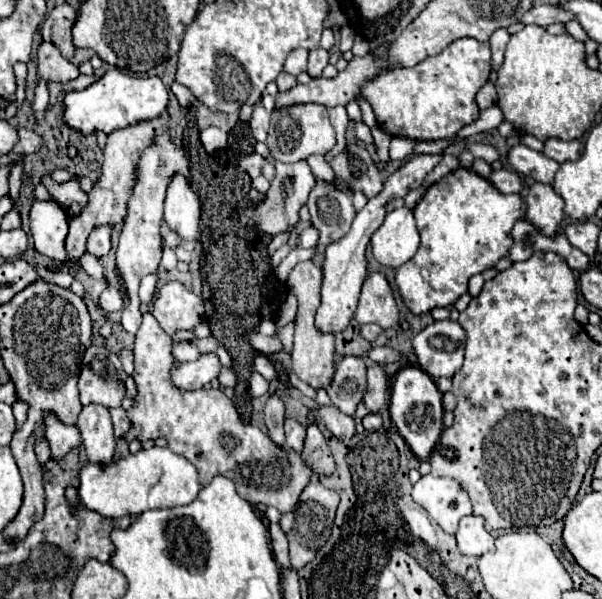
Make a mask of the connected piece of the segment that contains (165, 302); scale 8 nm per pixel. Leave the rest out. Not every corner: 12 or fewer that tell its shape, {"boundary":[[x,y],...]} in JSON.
{"boundary":[[168,281],[152,315],[172,337],[202,321],[204,301]]}

